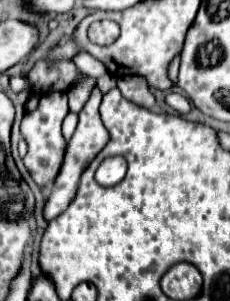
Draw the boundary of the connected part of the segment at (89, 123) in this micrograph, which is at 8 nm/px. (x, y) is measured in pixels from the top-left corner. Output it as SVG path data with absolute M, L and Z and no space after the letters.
M98 87L92 91L88 103L84 105L84 109L78 113L78 127L72 135L72 139L68 141L68 147L66 147L66 153L64 153L64 161L62 161L62 167L60 167L60 173L52 185L52 195L48 193L48 199L46 199L46 205L44 205L44 219L50 221L54 217L58 217L66 207L68 203L72 201L72 195L76 193L76 179L80 179L80 171L84 171L84 167L88 167L88 163L104 149L104 145L108 143L108 131L100 119L100 113L98 113L98 107L100 107L100 101L102 101L102 95L98 91Z

